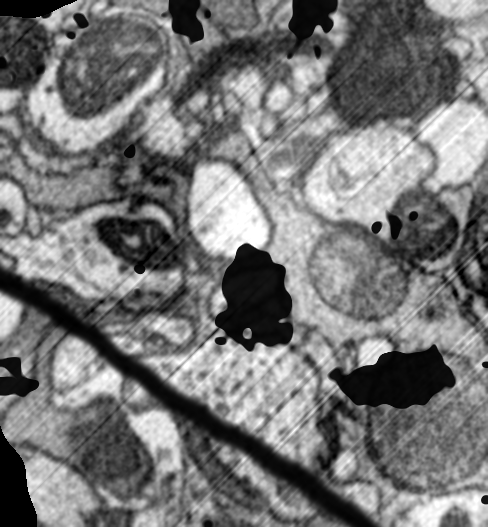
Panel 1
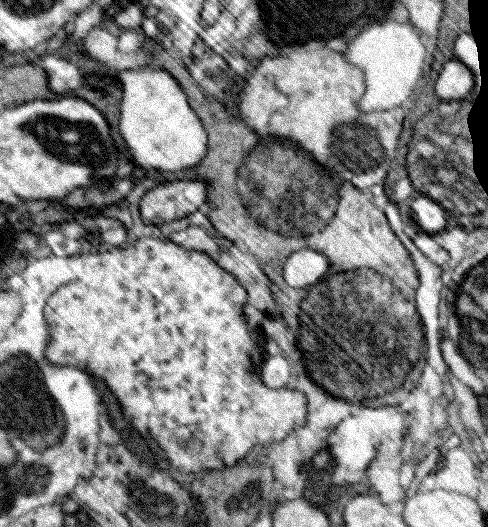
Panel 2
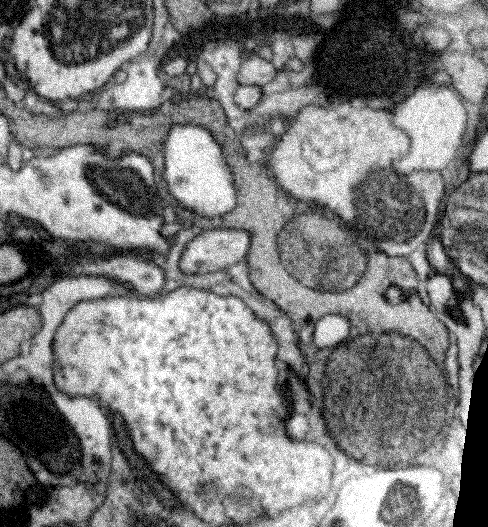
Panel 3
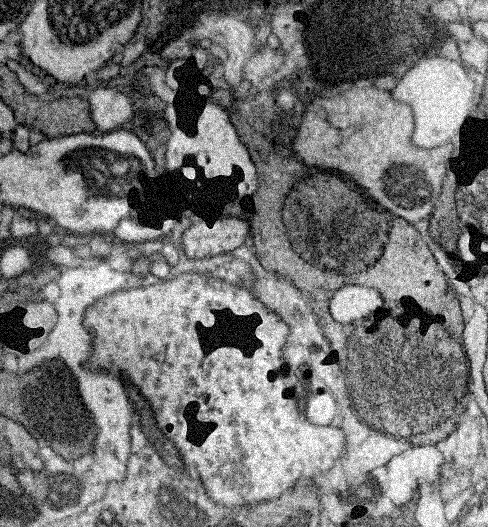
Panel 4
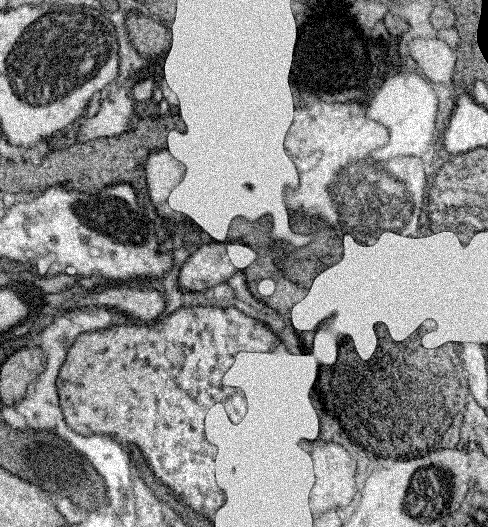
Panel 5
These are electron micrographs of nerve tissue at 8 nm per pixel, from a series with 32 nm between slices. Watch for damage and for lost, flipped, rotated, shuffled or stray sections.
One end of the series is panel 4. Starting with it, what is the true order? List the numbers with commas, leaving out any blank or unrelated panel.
4, 2, 1, 3, 5

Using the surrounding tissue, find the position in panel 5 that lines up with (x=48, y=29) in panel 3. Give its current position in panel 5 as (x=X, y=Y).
(x=13, y=71)

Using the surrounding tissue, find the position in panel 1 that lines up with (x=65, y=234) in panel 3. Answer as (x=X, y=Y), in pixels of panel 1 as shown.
(x=93, y=295)

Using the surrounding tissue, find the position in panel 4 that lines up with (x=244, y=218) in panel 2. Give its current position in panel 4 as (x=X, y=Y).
(x=291, y=253)

